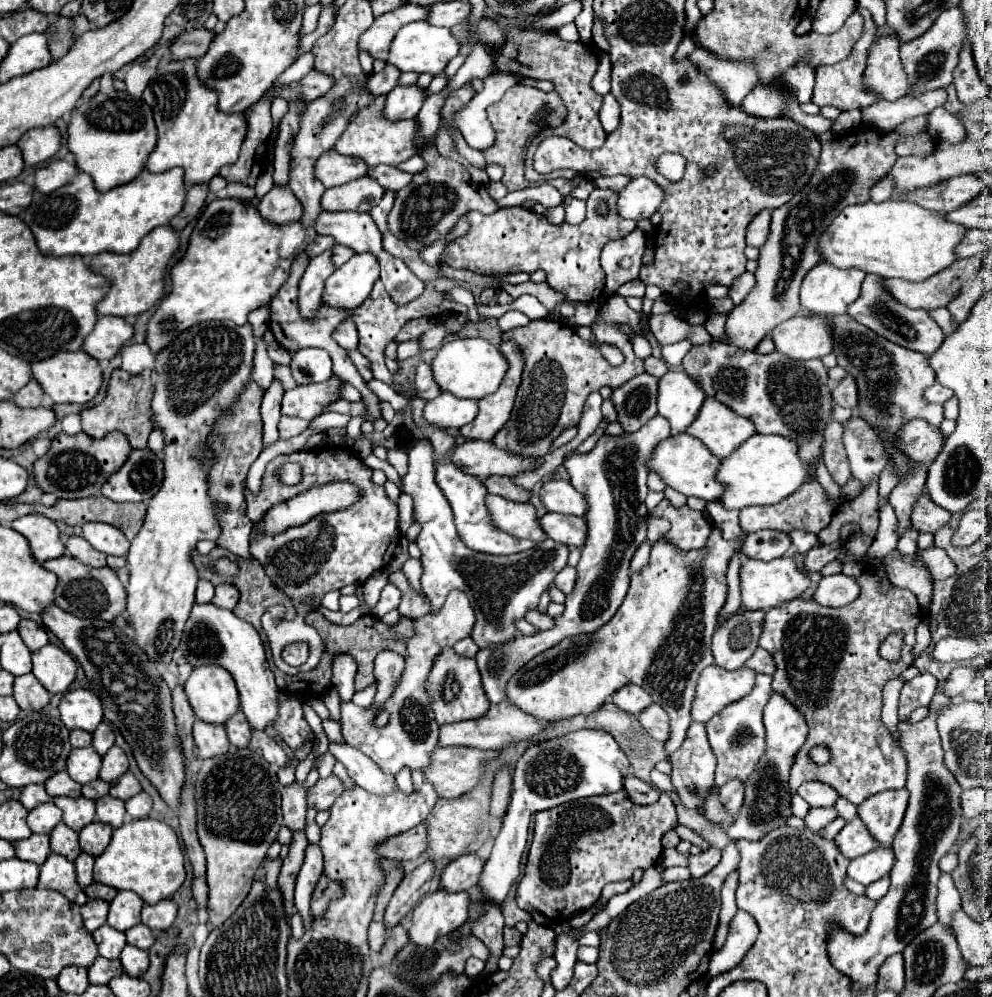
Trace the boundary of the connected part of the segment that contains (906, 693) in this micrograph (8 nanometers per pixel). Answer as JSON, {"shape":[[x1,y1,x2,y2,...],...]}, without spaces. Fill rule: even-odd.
{"shape":[[918,674,916,678,908,680,900,692,900,720,906,720,912,710,928,706,936,690,936,684,938,680,932,674]]}

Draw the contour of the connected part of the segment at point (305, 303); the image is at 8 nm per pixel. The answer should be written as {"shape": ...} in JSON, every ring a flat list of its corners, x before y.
{"shape":[[332,248,310,260,310,266,306,268,300,280,300,294,298,294,298,306,306,318,316,314,322,300,324,284,332,276,334,270,336,268,332,262]]}

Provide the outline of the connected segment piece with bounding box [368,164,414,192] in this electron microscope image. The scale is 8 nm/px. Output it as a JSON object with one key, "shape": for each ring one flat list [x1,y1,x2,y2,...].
{"shape":[[386,164,378,166,378,168,370,168,368,176,376,178,386,190,394,190,394,192,402,190,404,186,408,186,414,180,414,174,404,172,404,170,396,168,396,166,386,166]]}

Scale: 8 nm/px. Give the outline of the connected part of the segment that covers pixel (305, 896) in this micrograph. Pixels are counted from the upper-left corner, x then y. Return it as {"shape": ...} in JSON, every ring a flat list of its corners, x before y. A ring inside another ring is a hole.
{"shape":[[308,844,306,848,306,856,304,862,300,866,298,872,298,884,296,884,296,898,294,898,294,906,296,910,300,910,302,918,304,918,304,928,310,926,312,916,310,916,310,898,312,898,312,890,318,884,320,876,322,876,324,864,322,864,322,852,318,844]]}

